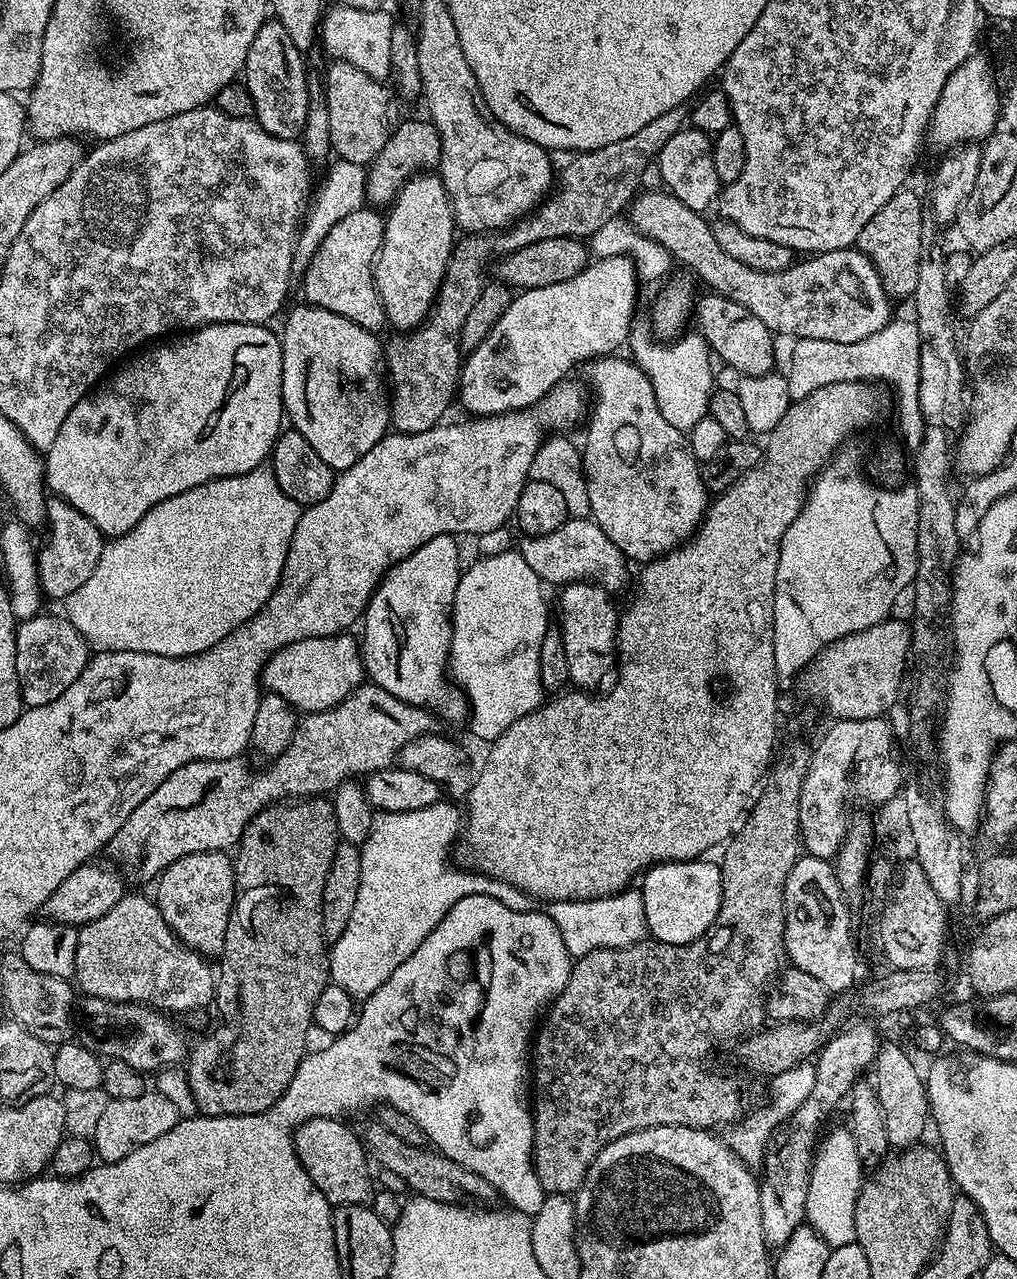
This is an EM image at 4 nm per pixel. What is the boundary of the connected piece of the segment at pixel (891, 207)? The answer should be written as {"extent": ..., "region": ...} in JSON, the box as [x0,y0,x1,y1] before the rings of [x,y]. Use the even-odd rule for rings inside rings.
{"extent":[858,191,926,298],"region":[[[908,191],[896,192],[894,198],[890,198],[890,202],[886,202],[886,206],[882,206],[882,210],[874,214],[874,218],[870,218],[866,226],[862,226],[862,234],[858,241],[860,251],[868,255],[882,278],[882,286],[892,298],[911,297],[915,293],[918,286],[920,255],[924,252],[926,204]]]}

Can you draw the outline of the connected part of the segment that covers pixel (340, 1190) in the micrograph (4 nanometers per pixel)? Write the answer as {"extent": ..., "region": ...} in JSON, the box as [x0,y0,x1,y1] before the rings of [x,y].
{"extent":[296,1116,374,1206],"region":[[[335,1116],[310,1118],[296,1127],[296,1153],[302,1166],[310,1174],[312,1184],[333,1206],[341,1204],[368,1204],[374,1195],[372,1176],[368,1173],[370,1157],[364,1141]]]}

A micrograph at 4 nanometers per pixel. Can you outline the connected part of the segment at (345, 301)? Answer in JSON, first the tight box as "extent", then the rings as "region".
{"extent":[302,206,386,333],"region":[[[368,206],[354,210],[354,214],[346,214],[346,218],[322,238],[318,254],[309,262],[302,281],[303,299],[313,308],[330,310],[368,332],[379,333],[380,327],[385,327],[386,317],[376,289],[374,269],[384,237],[384,222],[385,217]]]}

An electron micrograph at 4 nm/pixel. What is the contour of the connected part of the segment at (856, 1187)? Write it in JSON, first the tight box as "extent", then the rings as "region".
{"extent":[806,1127,862,1249],"region":[[[847,1127],[836,1128],[828,1137],[819,1141],[818,1147],[814,1152],[812,1162],[812,1177],[806,1190],[806,1224],[813,1228],[822,1239],[826,1241],[831,1249],[838,1246],[846,1246],[855,1241],[854,1234],[854,1206],[856,1198],[860,1193],[862,1183],[862,1165],[858,1158],[858,1146],[854,1146],[854,1134],[850,1134]]]}

